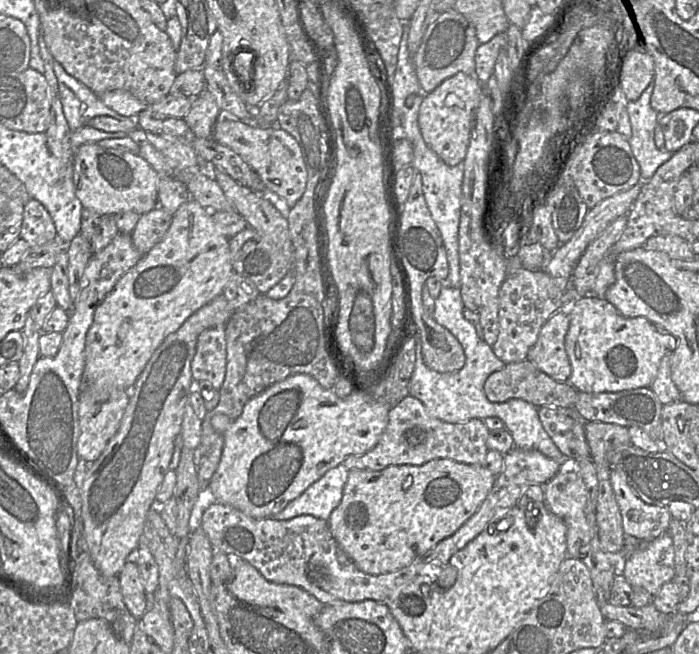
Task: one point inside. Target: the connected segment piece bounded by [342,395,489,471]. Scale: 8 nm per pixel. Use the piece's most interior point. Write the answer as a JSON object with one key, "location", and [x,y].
{"location":[412,437]}

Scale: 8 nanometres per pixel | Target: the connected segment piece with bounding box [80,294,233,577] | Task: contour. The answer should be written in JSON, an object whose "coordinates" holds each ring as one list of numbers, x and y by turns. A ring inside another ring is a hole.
{"coordinates":[[221,294,196,311,177,331,165,338,131,388,129,403,118,431,100,457,91,464,80,487,83,538,94,566,105,577,118,576,127,562,128,555,138,549,147,514,154,505,156,506,156,495,170,469,176,440,182,430,185,406,190,401,194,388,191,363,196,352,198,336,206,329,226,325,232,314,232,308]]}

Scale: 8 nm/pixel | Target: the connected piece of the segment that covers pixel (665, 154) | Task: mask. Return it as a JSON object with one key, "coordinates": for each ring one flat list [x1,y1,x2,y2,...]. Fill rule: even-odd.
{"coordinates":[[654,79,637,100,626,103,632,129,632,136,628,141,639,164,642,181,651,179,656,170,674,154,666,149,658,149,654,142,658,113,650,105,653,88]]}

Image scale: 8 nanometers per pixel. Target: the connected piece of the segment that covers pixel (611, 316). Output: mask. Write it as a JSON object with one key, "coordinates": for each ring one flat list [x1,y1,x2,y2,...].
{"coordinates":[[603,297,577,298,569,309,565,350,572,373,569,383,579,392,614,393,649,387,657,376,661,359,676,348,676,338,645,317,625,317]]}

